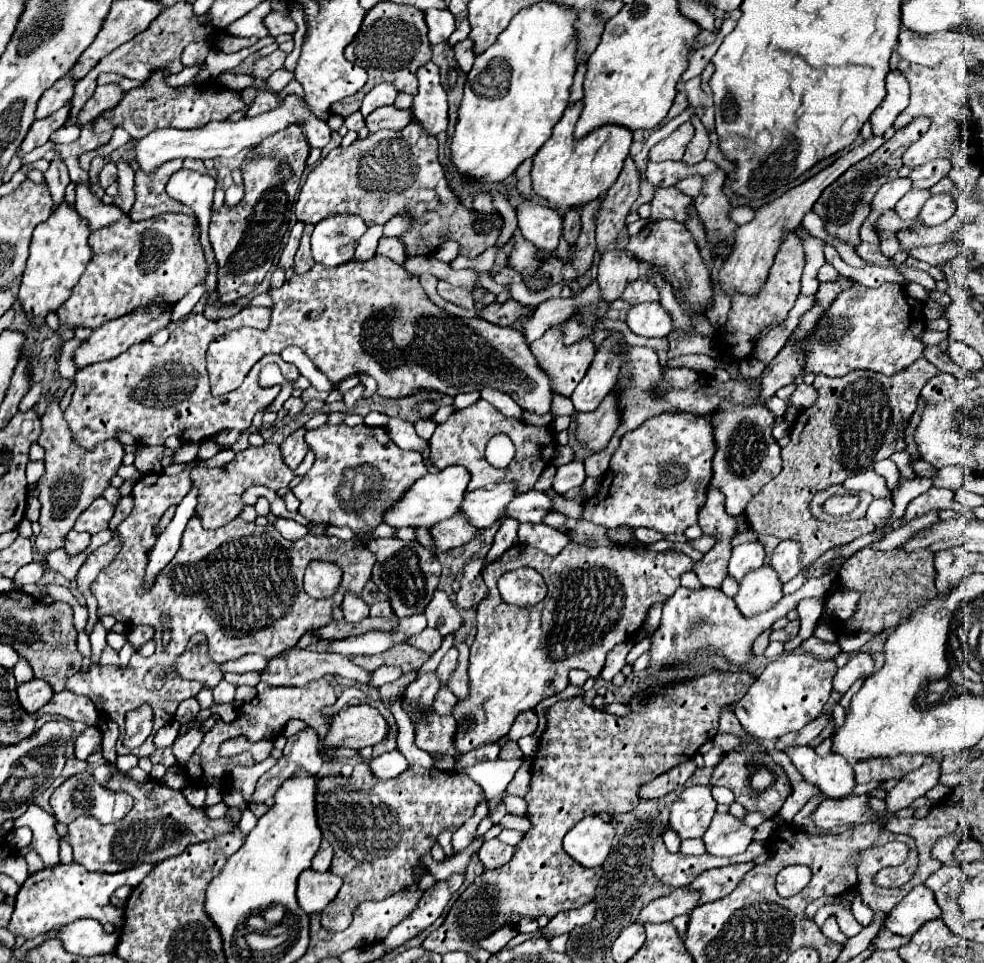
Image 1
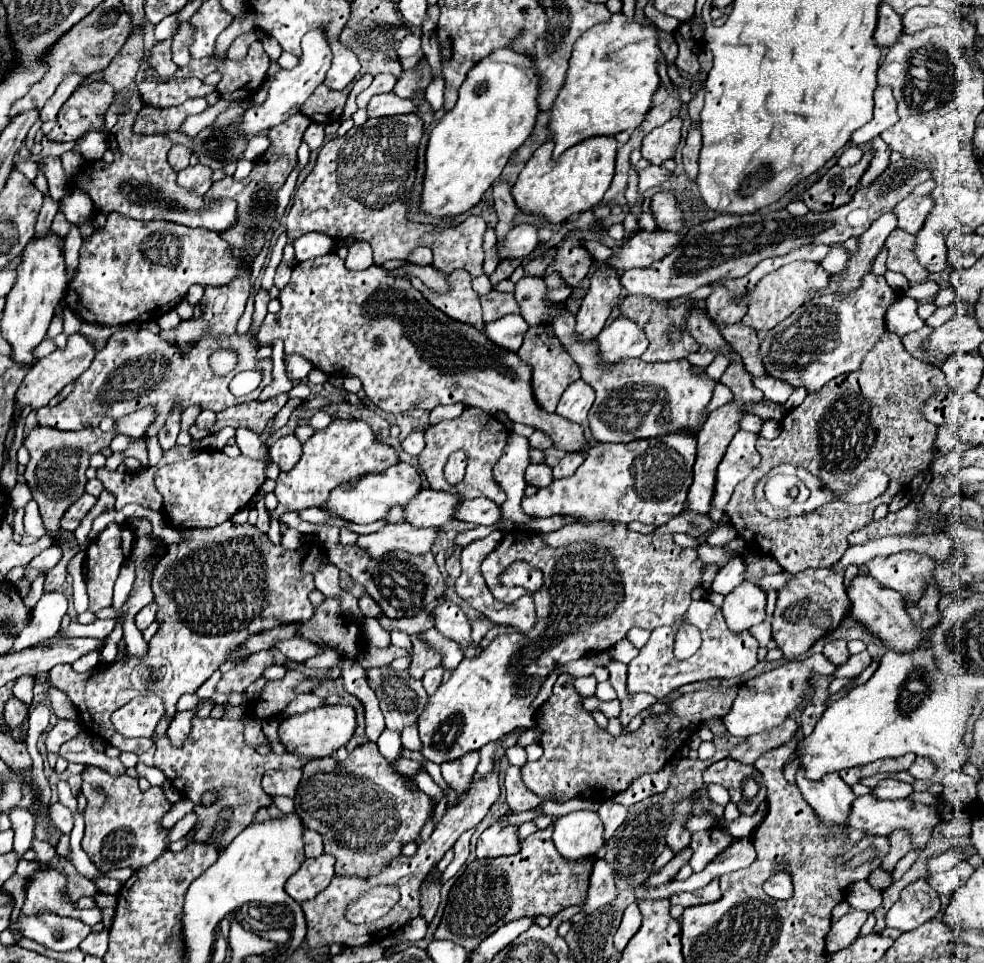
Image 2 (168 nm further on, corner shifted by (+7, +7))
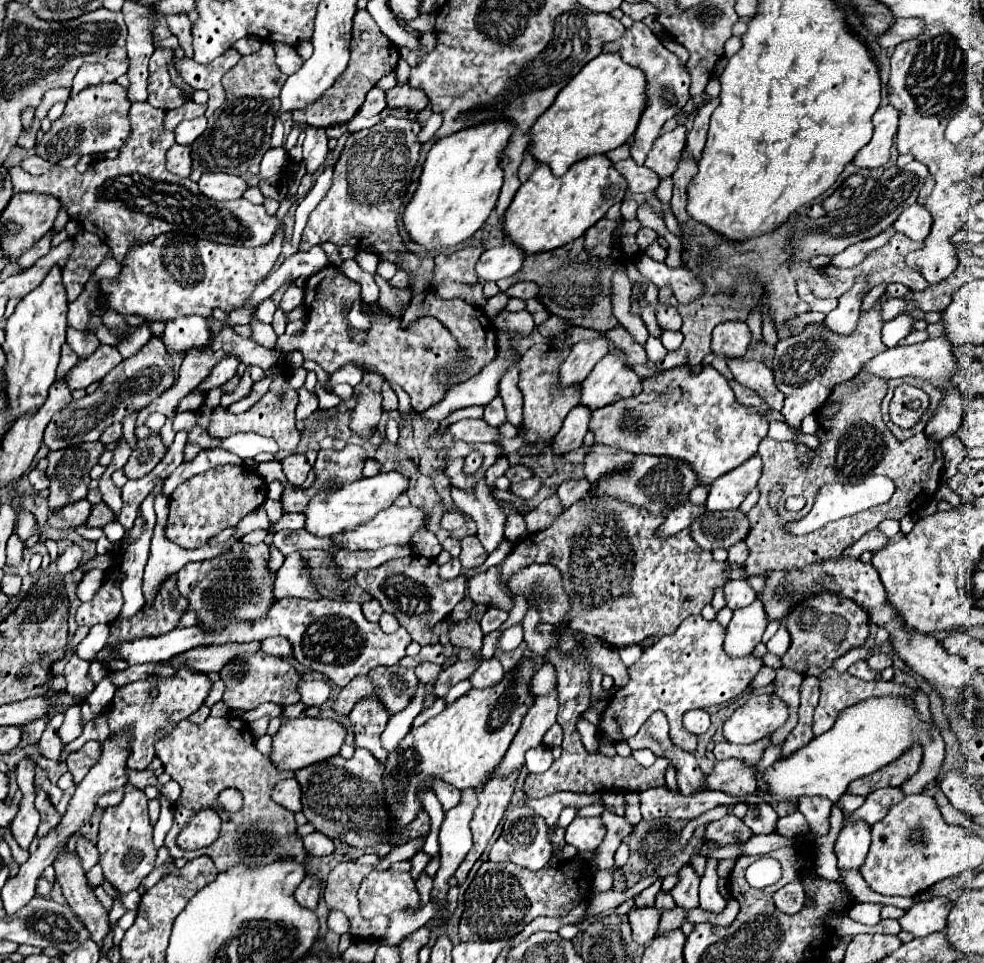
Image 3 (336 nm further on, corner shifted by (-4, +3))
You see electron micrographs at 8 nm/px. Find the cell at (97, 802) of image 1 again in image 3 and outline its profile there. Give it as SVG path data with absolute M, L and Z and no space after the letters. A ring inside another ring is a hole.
M78 838L78 842L76 842L76 852L80 854L80 858L82 858L82 868L84 868L86 872L88 872L92 866L98 864L100 854L98 854L96 846L92 846L88 840Z

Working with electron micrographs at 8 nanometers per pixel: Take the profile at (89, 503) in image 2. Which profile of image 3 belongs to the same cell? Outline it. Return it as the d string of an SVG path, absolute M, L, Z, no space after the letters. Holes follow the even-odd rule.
M78 500L74 504L62 506L56 512L48 512L48 526L52 528L60 528L60 530L68 530L74 526L80 526L86 522L88 514L90 514L92 504L86 500Z

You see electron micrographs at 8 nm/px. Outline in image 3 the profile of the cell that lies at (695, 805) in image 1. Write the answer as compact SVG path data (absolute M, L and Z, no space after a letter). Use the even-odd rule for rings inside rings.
M690 864L682 866L678 872L680 882L676 884L676 888L672 890L672 898L676 902L676 906L684 908L684 910L692 910L698 906L698 876L692 870Z

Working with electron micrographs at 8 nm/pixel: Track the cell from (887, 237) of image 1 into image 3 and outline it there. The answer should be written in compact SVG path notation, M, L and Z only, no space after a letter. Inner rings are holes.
M876 286L876 290L872 290L870 294L866 294L864 300L862 300L862 308L860 308L860 312L868 312L870 308L874 308L874 304L878 302L880 294L884 292L884 288L886 288L886 286Z

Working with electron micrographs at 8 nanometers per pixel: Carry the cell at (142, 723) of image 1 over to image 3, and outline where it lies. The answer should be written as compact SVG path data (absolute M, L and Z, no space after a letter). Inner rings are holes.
M210 716L204 724L192 724L190 720L178 722L176 730L172 730L168 738L156 742L156 756L162 760L164 770L172 776L172 780L182 788L180 798L174 802L174 824L164 838L164 846L168 848L170 858L194 860L198 856L210 856L218 872L226 872L236 864L258 868L282 858L294 858L304 864L306 850L302 838L296 832L294 814L282 806L276 806L270 798L272 788L280 780L294 778L294 772L282 772L268 764L266 756L256 750L256 738L242 718ZM226 788L236 788L242 794L246 808L240 808L234 814L226 814L222 810L222 832L212 846L196 852L178 850L176 834L184 828L184 822L188 822L196 810L218 804L218 794Z

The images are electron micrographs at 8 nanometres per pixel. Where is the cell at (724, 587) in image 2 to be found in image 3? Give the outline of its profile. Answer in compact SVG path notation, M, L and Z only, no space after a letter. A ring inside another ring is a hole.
M732 580L724 586L724 598L730 610L738 610L752 604L752 600L756 600L756 592L748 586L746 580Z

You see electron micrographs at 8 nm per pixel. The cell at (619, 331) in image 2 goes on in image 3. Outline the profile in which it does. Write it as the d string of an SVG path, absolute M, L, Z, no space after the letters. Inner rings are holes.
M612 350L608 352L608 358L598 362L596 370L592 370L592 374L588 374L588 378L580 384L578 404L590 410L604 408L618 400L638 396L640 388L642 380L622 360L620 350Z

